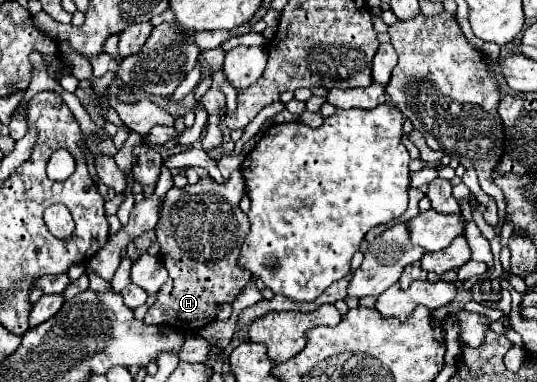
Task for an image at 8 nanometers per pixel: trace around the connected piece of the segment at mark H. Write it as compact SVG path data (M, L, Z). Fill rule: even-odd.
M203 176L197 184L187 184L185 188L173 186L167 192L155 234L169 278L161 286L155 304L147 310L147 324L197 332L215 320L215 308L219 304L231 304L251 280L251 274L237 264L239 248L249 230L249 220L239 208L243 194L243 180L217 184L209 176Z

